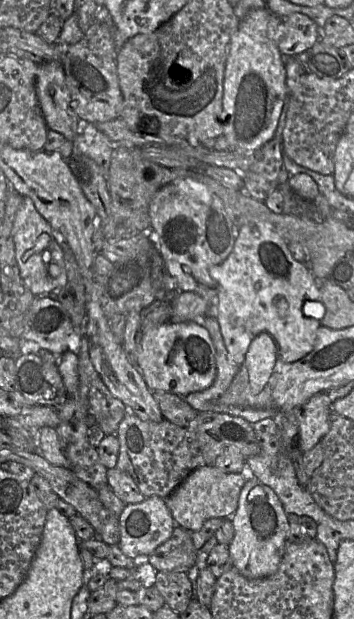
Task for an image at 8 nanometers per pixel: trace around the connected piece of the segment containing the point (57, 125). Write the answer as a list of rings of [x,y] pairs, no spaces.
[[[60,61],[38,64],[36,92],[47,127],[73,142],[79,117],[71,108],[70,92]]]

